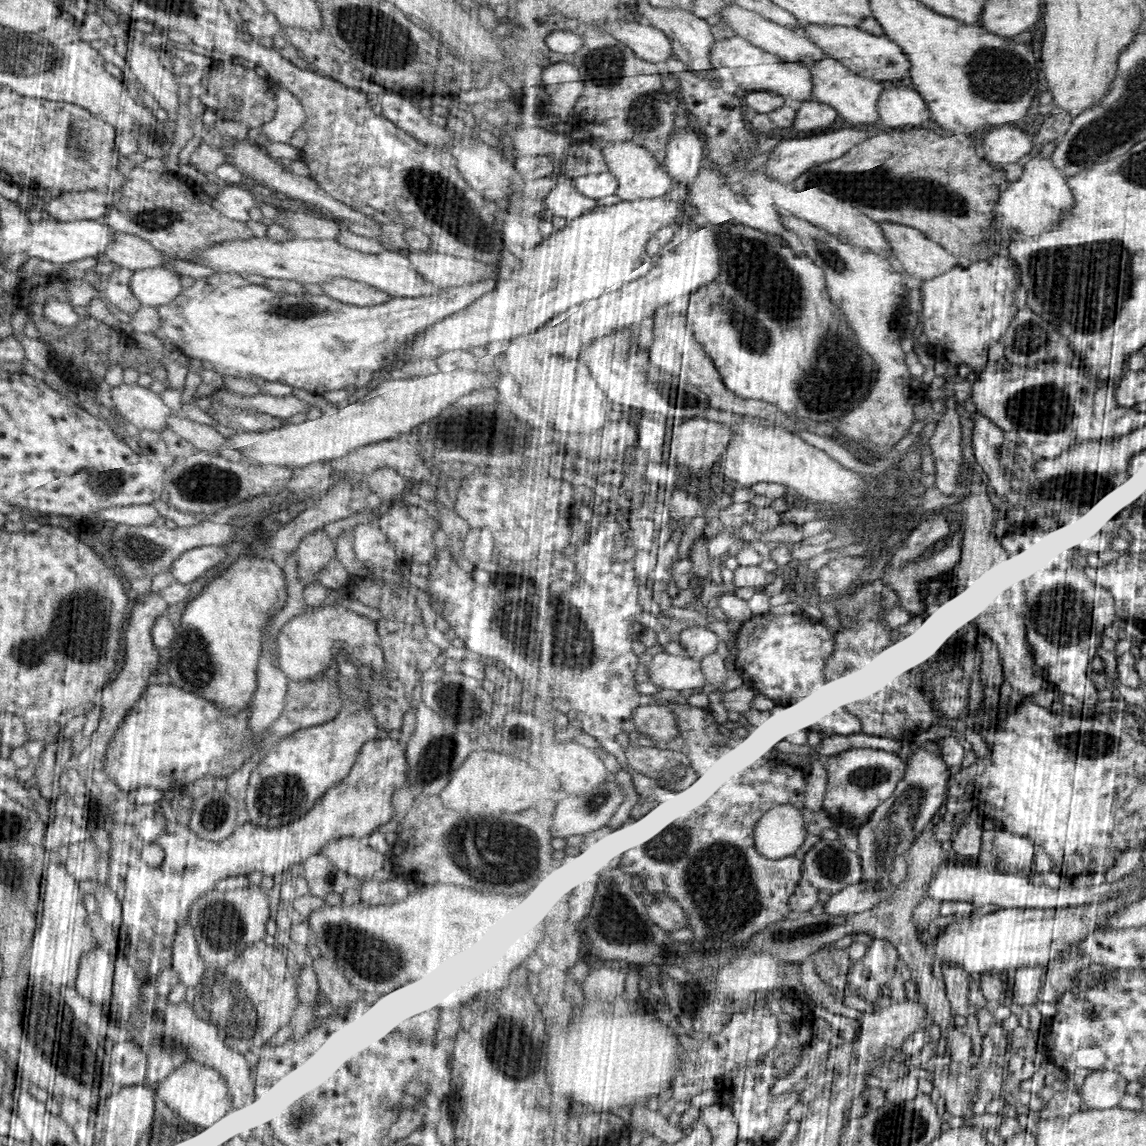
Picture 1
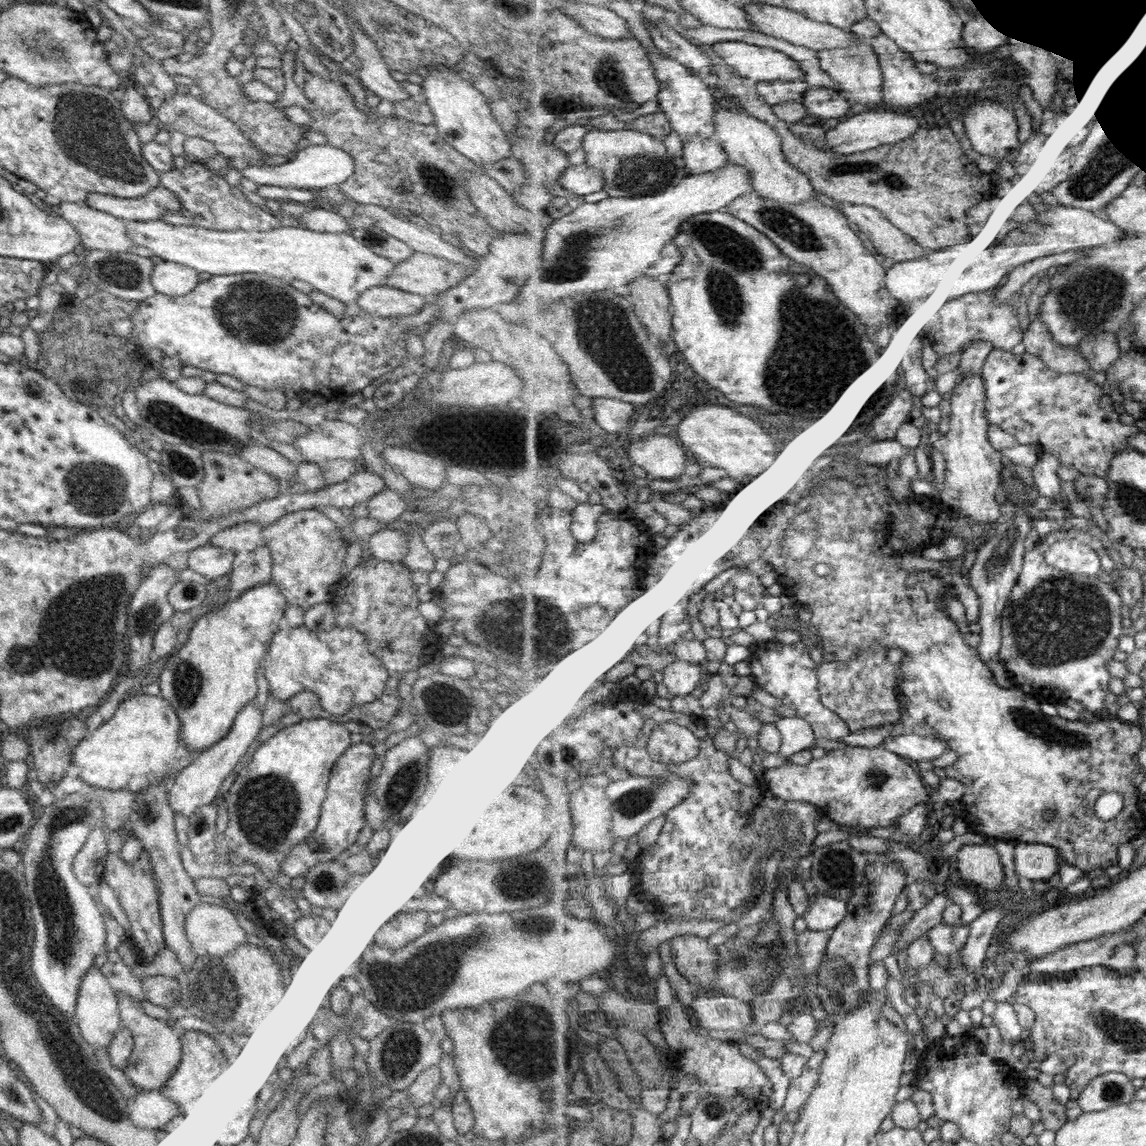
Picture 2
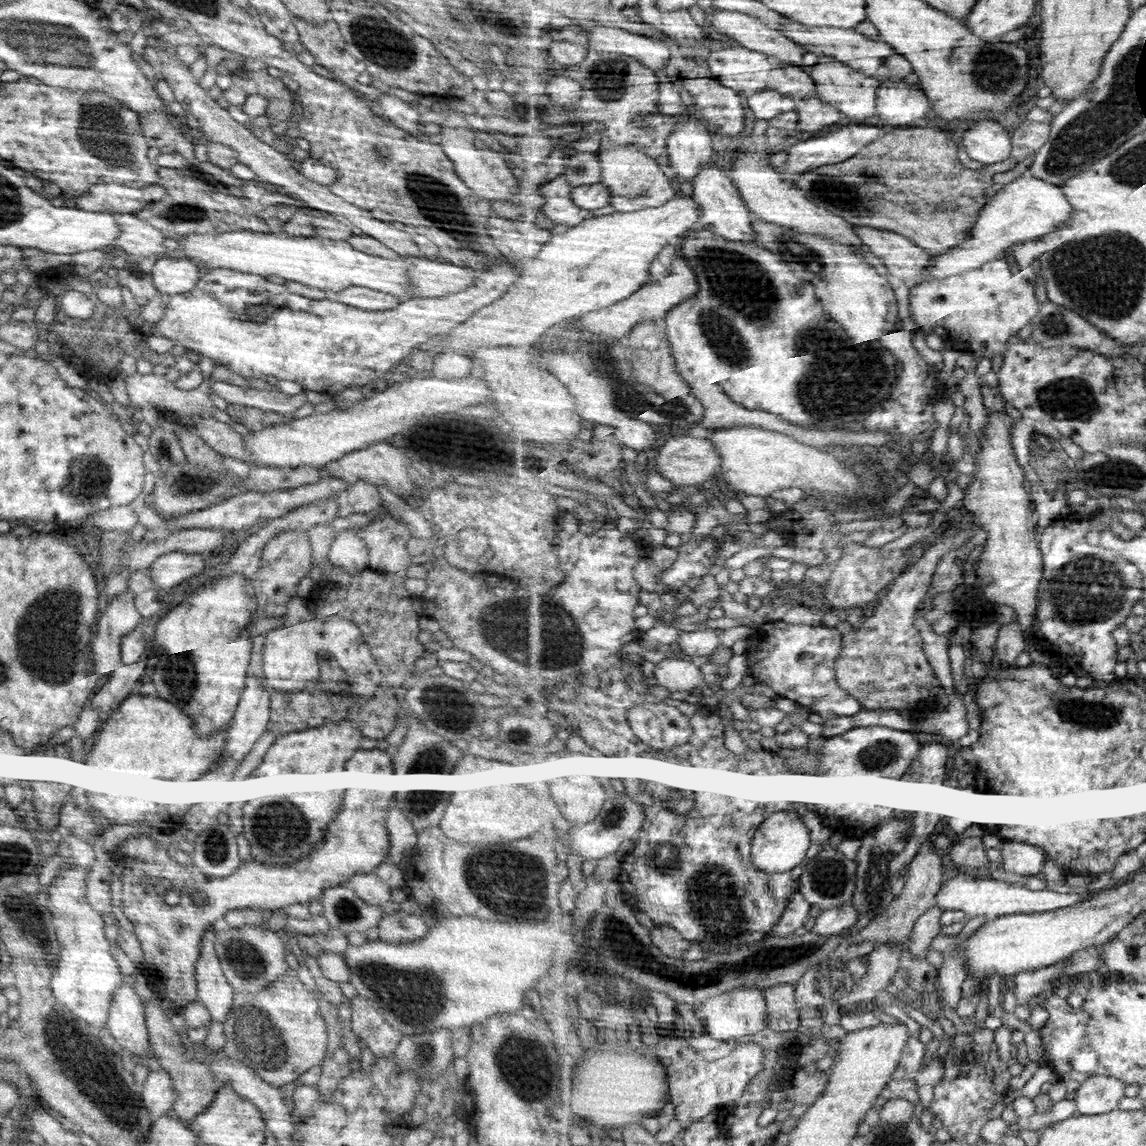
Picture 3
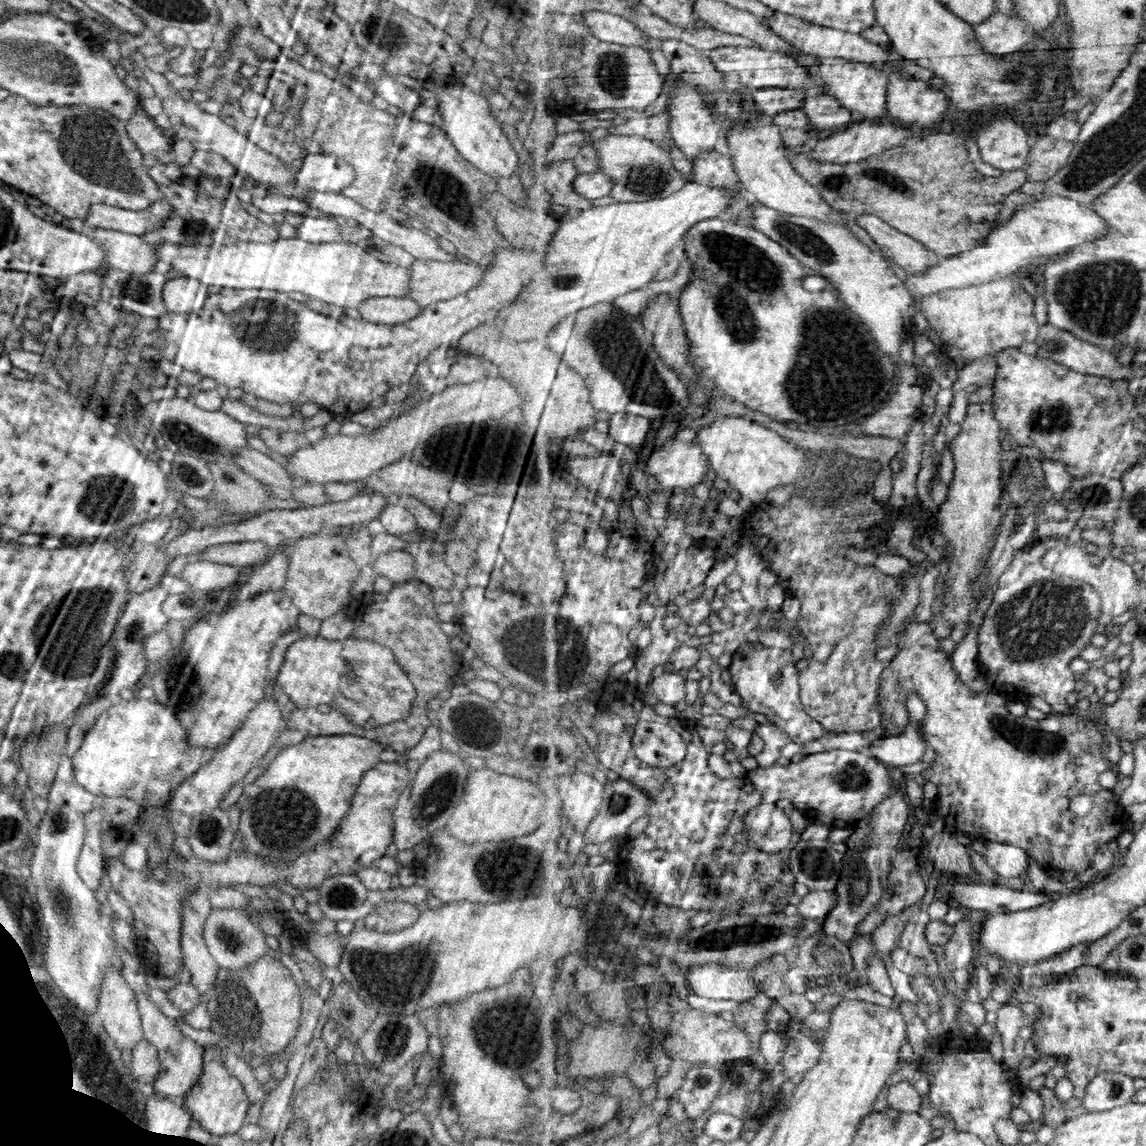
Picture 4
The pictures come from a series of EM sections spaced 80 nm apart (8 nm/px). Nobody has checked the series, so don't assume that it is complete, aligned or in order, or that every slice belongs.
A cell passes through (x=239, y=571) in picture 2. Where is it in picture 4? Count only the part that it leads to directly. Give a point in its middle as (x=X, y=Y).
(x=271, y=577)

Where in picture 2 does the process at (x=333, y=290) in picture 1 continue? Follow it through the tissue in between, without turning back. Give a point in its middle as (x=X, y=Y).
(x=383, y=302)

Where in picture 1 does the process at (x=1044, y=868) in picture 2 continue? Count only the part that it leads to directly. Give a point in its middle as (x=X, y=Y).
(x=1014, y=854)

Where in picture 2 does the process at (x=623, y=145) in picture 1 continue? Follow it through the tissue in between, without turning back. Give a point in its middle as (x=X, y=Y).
(x=636, y=165)

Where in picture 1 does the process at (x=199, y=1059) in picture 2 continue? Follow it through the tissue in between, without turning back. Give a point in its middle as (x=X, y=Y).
(x=199, y=1096)

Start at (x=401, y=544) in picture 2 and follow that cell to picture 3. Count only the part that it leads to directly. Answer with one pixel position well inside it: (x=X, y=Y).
(x=345, y=551)

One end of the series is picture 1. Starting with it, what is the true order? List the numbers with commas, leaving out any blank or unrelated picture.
1, 3, 4, 2

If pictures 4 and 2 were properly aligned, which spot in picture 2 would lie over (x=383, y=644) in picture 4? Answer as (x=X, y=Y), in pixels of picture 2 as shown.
(x=357, y=625)

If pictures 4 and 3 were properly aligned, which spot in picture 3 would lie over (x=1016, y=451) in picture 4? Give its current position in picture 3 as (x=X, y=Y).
(x=1035, y=429)

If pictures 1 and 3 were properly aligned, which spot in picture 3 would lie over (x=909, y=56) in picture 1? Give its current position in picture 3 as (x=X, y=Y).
(x=908, y=58)

